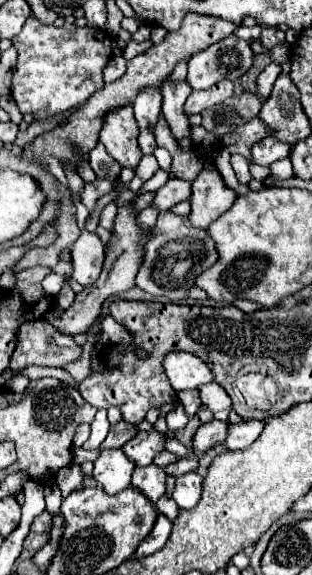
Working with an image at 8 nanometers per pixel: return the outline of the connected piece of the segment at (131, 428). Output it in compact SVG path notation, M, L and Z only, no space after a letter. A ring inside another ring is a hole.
M120 420L118 424L112 424L110 426L110 432L106 436L106 440L102 442L100 450L106 450L106 448L122 448L122 444L126 444L128 438L134 438L136 436L136 426L134 424L128 424L124 420Z

